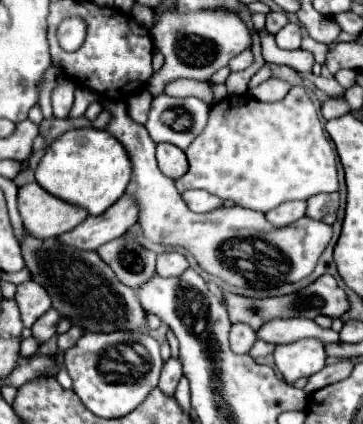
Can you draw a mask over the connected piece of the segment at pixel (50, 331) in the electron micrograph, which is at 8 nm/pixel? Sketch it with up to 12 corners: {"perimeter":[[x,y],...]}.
{"perimeter":[[48,310],[34,326],[32,336],[38,346],[56,334],[60,316]]}

